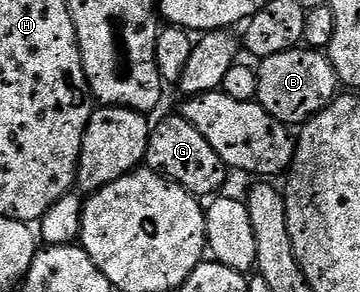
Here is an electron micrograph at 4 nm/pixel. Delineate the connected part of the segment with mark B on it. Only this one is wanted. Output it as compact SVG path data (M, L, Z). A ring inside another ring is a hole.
M313 47L285 49L261 58L257 66L257 102L278 121L305 123L340 93L338 70L325 52Z

